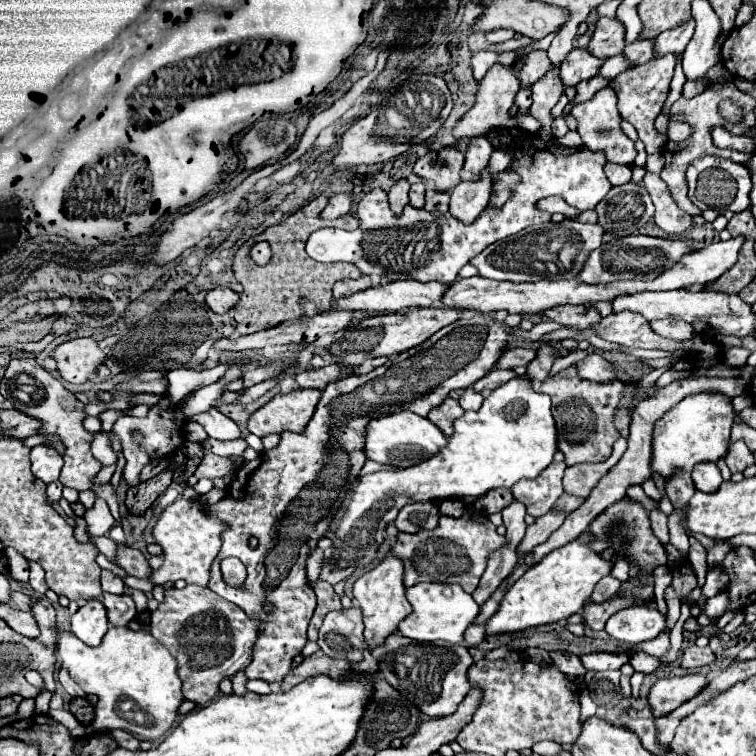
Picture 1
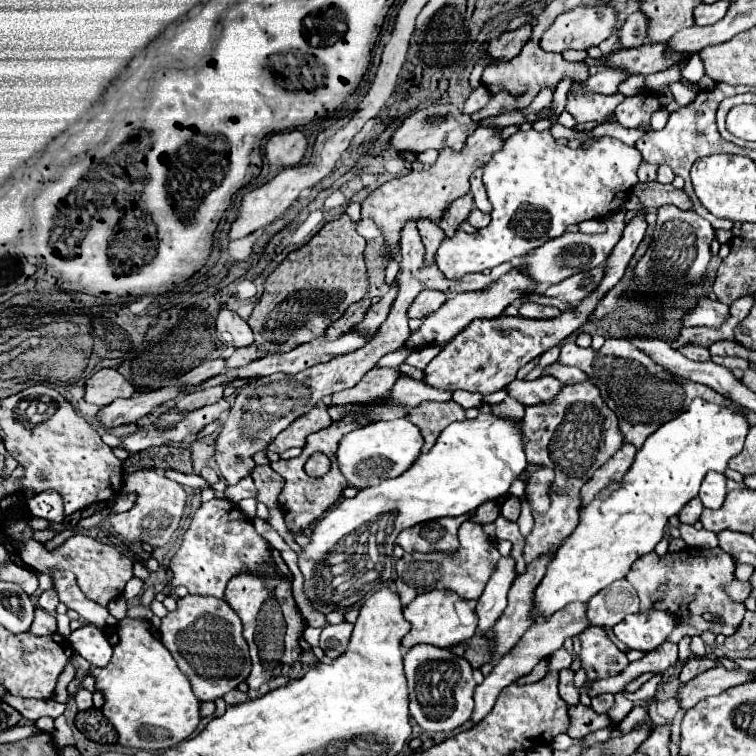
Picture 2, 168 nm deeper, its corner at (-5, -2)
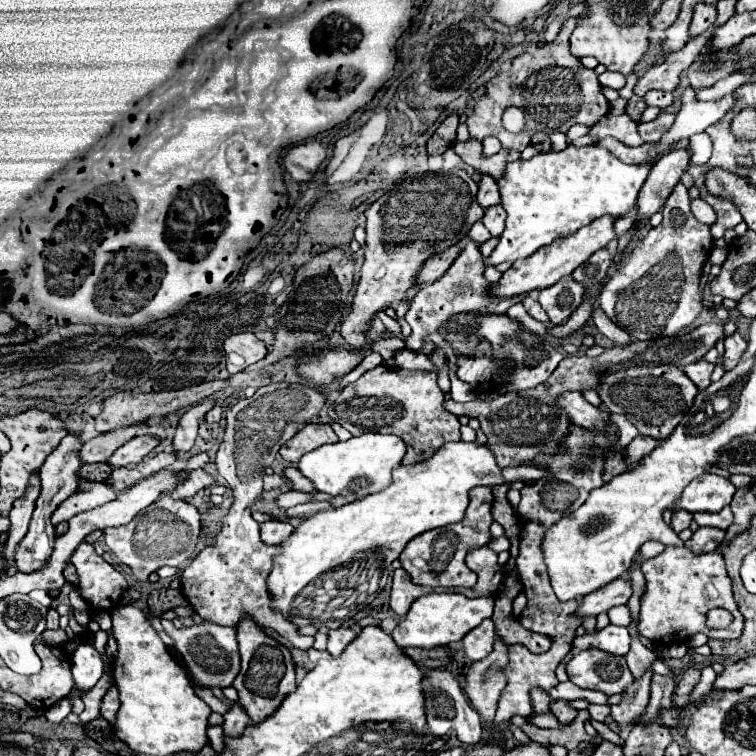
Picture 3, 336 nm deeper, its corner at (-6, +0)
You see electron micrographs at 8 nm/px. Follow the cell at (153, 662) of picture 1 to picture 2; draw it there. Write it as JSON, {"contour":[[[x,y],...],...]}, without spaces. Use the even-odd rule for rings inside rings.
{"contour":[[[124,619],[116,627],[118,645],[104,669],[94,669],[96,687],[104,695],[106,703],[102,713],[116,727],[120,743],[144,751],[164,751],[176,743],[188,739],[200,723],[200,701],[194,697],[190,681],[178,669],[170,651],[154,637],[146,620]],[[143,627],[139,636],[132,637],[126,631]]]}

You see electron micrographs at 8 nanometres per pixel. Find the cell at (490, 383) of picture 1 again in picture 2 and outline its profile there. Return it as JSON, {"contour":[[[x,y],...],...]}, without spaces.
{"contour":[[[538,377],[534,381],[522,381],[522,379],[514,379],[508,385],[510,397],[516,397],[518,401],[526,403],[526,405],[534,405],[534,403],[548,403],[550,399],[554,399],[554,395],[558,395],[558,391],[564,385],[554,379],[554,377]]]}

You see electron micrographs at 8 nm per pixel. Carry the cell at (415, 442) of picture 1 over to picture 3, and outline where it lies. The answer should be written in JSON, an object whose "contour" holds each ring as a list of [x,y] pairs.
{"contour":[[[363,433],[363,435],[351,437],[347,441],[321,445],[315,451],[305,453],[297,465],[303,471],[303,475],[307,475],[315,483],[317,491],[321,491],[321,493],[341,495],[341,497],[355,493],[355,495],[363,497],[363,495],[381,491],[383,487],[393,483],[391,471],[401,465],[405,449],[407,447],[405,447],[403,439],[397,435]]]}

